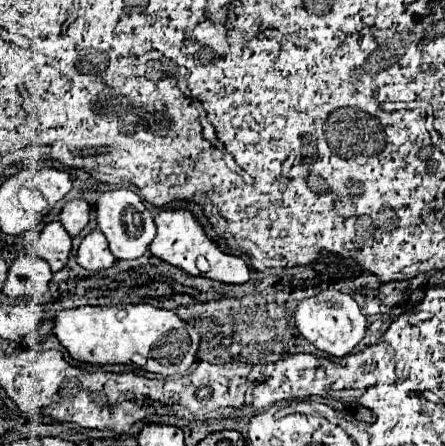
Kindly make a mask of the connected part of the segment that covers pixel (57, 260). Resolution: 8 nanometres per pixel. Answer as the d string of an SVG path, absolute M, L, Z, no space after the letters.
M61 222L45 224L39 242L35 244L35 254L47 260L51 270L57 272L67 264L69 252L71 252L71 236L63 228L63 224Z

